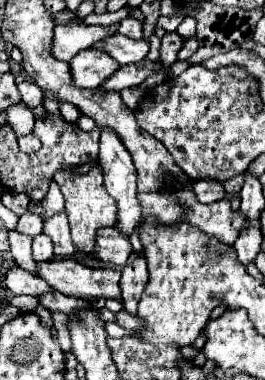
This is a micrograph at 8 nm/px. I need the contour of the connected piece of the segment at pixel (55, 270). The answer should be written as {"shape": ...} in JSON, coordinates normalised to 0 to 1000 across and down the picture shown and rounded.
{"shape":[[[177,684],[140,689],[147,726],[185,742],[215,768],[358,789],[358,784],[434,784],[457,789],[449,732],[457,716],[426,705],[336,705],[283,684]]]}

